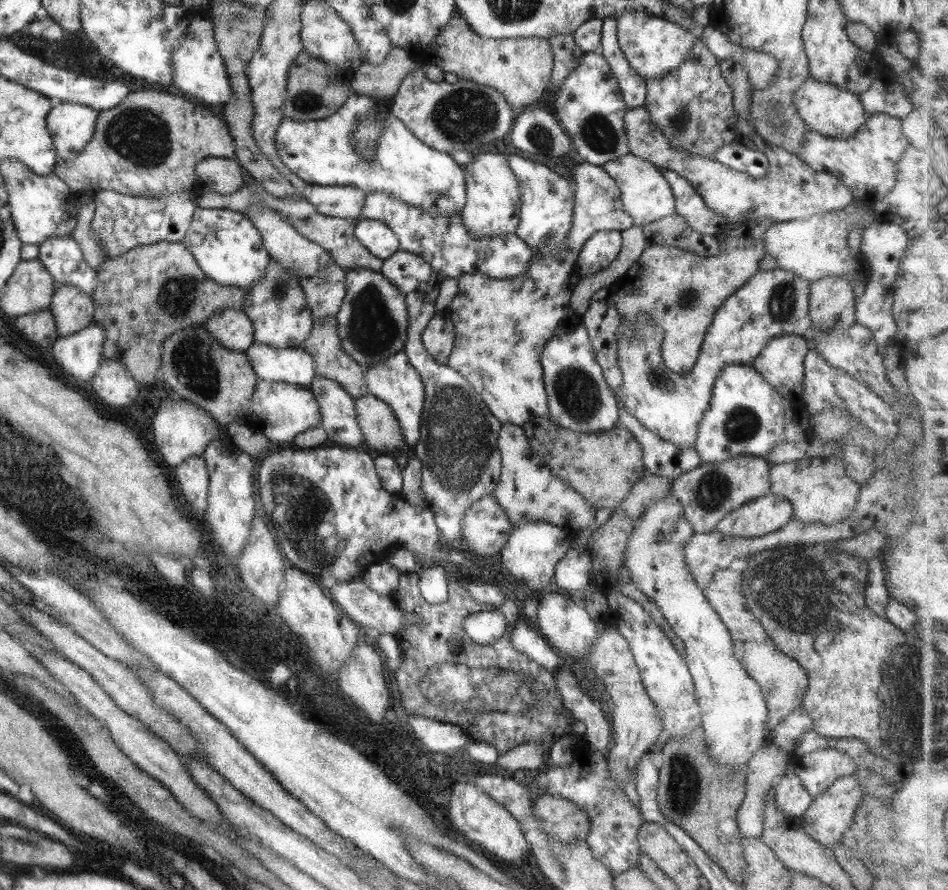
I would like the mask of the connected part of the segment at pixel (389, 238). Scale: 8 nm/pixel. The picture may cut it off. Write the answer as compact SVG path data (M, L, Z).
M358 219L355 236L364 248L383 262L399 251L398 237L379 220Z

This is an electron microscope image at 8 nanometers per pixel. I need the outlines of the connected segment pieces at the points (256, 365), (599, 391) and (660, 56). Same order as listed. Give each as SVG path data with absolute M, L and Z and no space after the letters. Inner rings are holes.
M254 342L245 353L258 379L309 389L317 378L313 356L301 347L274 348Z
M567 315L558 323L554 336L546 343L540 362L548 395L547 416L554 424L586 434L609 432L619 425L617 398L598 365L582 316Z
M627 8L625 13L617 18L619 47L630 66L646 81L664 78L684 64L698 38L698 33L686 31L672 21L644 12L643 8Z

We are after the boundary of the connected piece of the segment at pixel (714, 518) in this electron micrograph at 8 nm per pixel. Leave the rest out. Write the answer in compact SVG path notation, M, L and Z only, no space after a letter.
M736 455L724 462L716 464L700 464L694 470L683 472L680 476L672 478L671 492L675 499L682 505L686 521L692 525L695 533L713 532L718 522L729 514L740 508L743 504L764 496L771 492L771 476L769 475L771 465L766 459L752 455Z

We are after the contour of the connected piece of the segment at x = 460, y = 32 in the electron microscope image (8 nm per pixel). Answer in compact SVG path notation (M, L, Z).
M455 10L452 20L434 39L436 54L432 62L444 72L495 88L516 113L539 103L551 81L553 56L548 39L484 39L477 36L464 17Z

